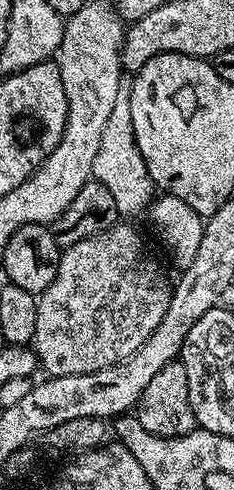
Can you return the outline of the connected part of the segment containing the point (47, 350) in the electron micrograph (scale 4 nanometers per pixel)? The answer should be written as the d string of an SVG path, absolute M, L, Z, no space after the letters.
M133 223L113 224L108 230L92 238L84 238L84 242L76 242L76 246L65 249L56 270L56 278L52 278L50 285L38 296L36 334L32 347L38 355L41 371L47 377L92 374L114 363L124 362L136 354L160 326L168 310L172 284L170 280L166 281L145 238L130 224Z

